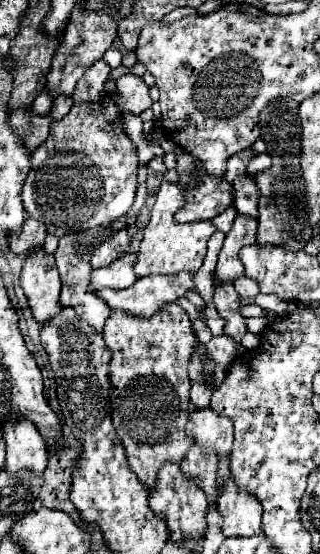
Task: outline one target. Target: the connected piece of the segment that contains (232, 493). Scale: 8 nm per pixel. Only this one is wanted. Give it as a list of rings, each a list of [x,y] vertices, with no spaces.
[[[229,456],[219,458],[221,492],[217,508],[223,516],[225,536],[253,536],[261,532],[261,502],[251,494],[245,494],[233,486],[233,474],[229,474]]]

